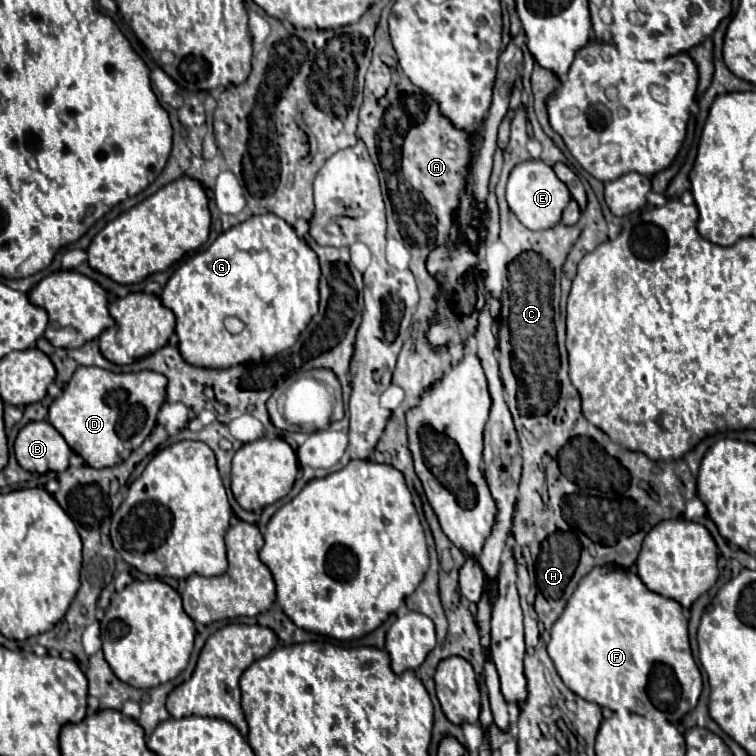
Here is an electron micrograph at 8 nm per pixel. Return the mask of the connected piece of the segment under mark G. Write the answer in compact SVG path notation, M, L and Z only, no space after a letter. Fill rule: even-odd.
M261 214L261 216L251 216L249 220L229 228L227 232L223 232L207 250L201 250L197 254L193 254L179 270L175 270L175 274L169 278L169 282L165 284L163 288L163 294L161 294L161 302L165 308L169 308L175 318L177 318L177 328L175 328L175 334L179 338L179 354L183 356L183 360L191 366L199 366L199 368L213 368L213 370L219 370L219 368L231 368L231 366L237 366L237 364L243 364L243 362L261 362L261 360L269 360L273 358L275 354L291 348L299 334L305 330L305 326L309 324L309 320L317 314L317 304L319 304L319 260L317 260L317 254L305 244L305 240L301 240L295 230L285 222L281 220L279 216L275 214ZM227 316L237 316L245 322L245 330L239 332L239 334L229 334L223 326L223 320Z

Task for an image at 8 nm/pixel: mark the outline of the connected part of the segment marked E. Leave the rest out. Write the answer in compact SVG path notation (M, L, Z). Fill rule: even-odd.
M543 160L521 162L509 174L509 182L507 182L509 208L519 218L519 222L523 226L527 226L529 230L547 230L547 228L559 224L561 214L569 200L571 200L571 194L569 194L567 186L555 176L553 168L549 164L545 164Z

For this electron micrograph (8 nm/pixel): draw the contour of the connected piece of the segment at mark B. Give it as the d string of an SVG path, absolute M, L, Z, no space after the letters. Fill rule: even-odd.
M47 420L23 426L13 448L19 466L27 472L63 472L69 466L71 448Z

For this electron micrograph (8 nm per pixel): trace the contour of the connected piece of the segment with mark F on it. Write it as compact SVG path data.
M613 566L593 568L581 580L561 618L553 624L547 650L569 690L613 712L627 708L629 712L651 720L679 724L681 718L697 706L703 690L703 678L691 654L687 618L683 616L681 606L675 600L647 590L641 578L631 570Z

